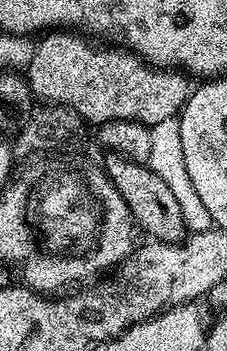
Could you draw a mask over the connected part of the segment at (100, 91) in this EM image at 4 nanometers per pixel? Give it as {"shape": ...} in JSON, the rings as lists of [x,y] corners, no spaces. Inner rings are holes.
{"shape":[[[55,29],[43,37],[25,68],[31,94],[44,104],[75,111],[87,125],[136,119],[150,128],[157,121],[176,118],[191,96],[192,80],[178,69],[153,67],[115,45],[94,47],[90,38],[71,29]]]}

